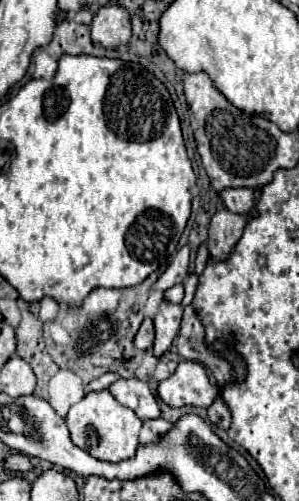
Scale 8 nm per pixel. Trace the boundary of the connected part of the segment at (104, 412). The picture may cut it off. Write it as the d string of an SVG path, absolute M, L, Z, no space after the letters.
M109 390L89 392L81 402L71 406L65 422L69 426L73 444L87 450L91 456L107 462L121 462L131 458L137 450L139 430L143 426L139 416L131 408L119 404Z

